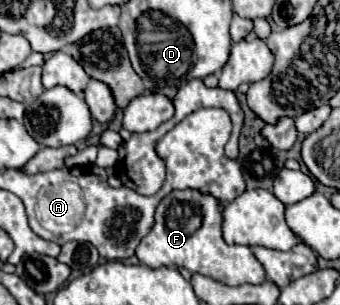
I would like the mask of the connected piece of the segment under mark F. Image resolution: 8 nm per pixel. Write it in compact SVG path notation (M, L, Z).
M172 190L160 200L154 212L152 230L140 240L136 258L150 266L182 266L190 272L210 276L228 286L262 284L266 280L264 266L256 260L250 246L226 244L222 238L222 208L212 194L200 190Z

